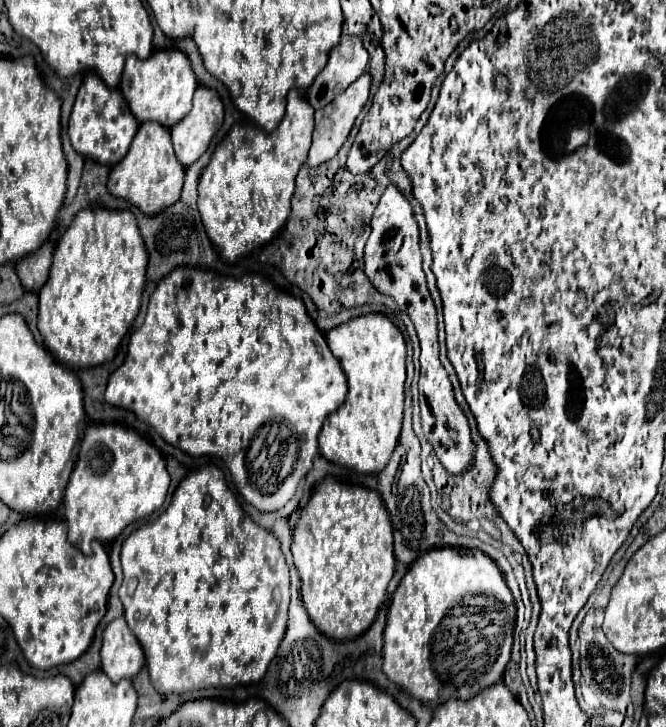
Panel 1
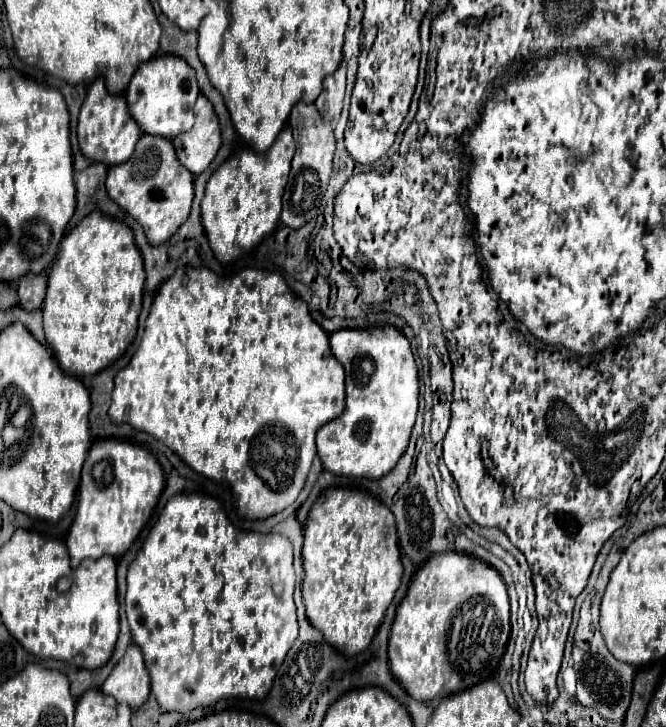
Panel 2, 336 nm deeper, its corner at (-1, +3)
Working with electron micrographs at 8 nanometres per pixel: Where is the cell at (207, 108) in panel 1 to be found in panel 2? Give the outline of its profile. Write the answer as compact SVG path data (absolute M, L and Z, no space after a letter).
M199 94L195 104L195 124L189 132L179 134L173 140L177 158L187 170L199 176L215 158L221 146L221 128L217 114L207 98Z

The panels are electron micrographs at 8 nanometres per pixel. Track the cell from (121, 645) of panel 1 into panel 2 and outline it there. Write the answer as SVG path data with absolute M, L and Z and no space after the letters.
M131 644L127 654L113 668L109 678L103 684L103 694L113 696L115 700L125 700L131 710L143 706L149 698L149 672L143 662L141 650Z

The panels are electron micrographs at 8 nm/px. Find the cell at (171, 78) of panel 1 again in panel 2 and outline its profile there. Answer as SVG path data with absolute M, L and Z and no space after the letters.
M163 54L155 56L149 62L143 62L135 76L131 78L131 84L127 88L127 106L129 114L139 122L139 128L145 134L163 136L163 138L175 138L181 132L187 132L193 126L193 106L199 96L199 86L195 80L195 70L183 62L183 58Z

